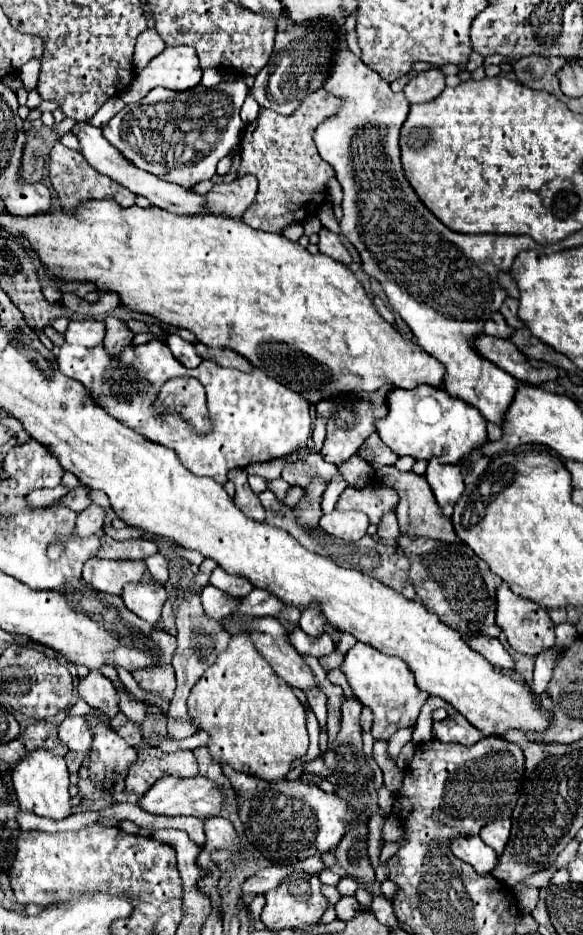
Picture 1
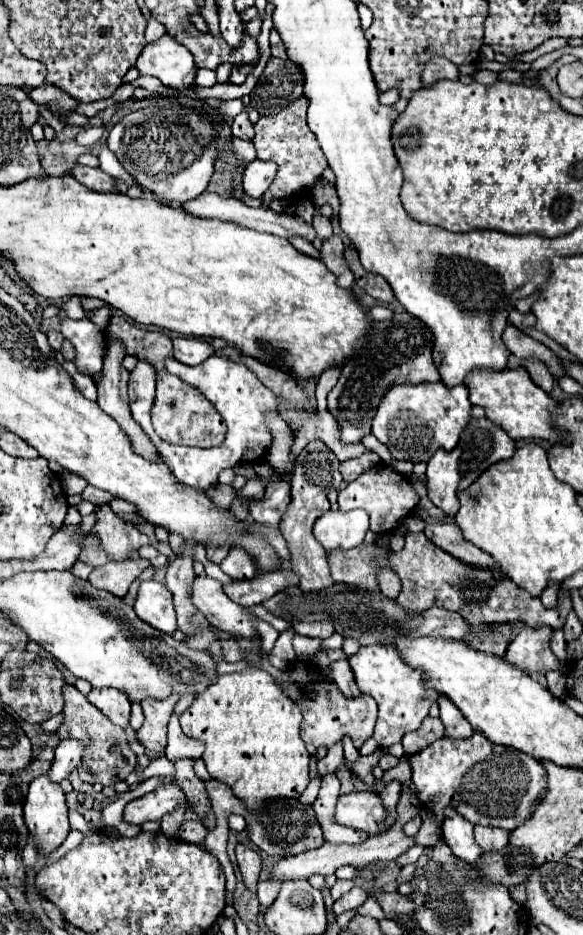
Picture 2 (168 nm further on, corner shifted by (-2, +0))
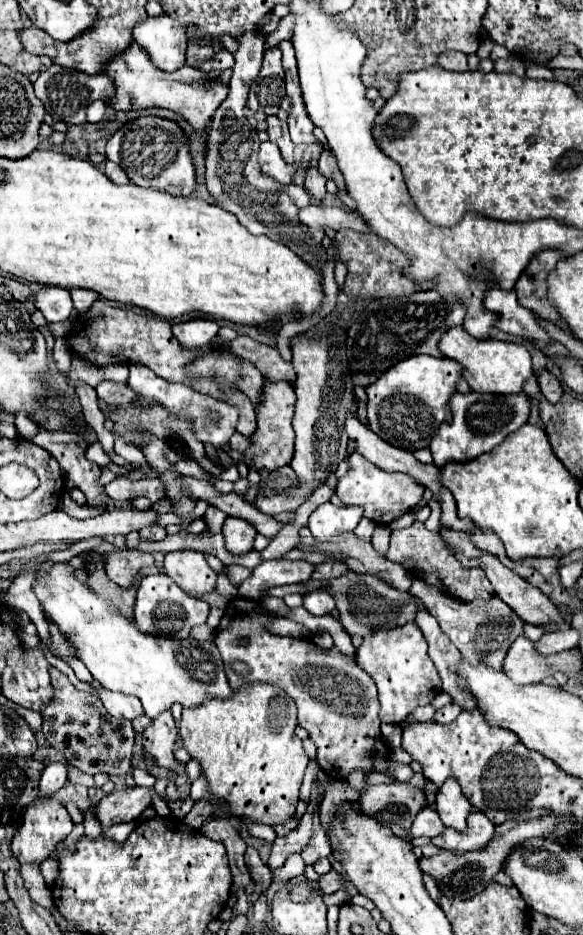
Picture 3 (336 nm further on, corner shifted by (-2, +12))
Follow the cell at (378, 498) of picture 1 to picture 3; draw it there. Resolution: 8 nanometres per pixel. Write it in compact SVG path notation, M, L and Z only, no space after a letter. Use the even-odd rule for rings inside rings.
M352 453L350 455L350 469L344 477L338 479L338 489L336 495L340 497L342 503L346 505L358 505L364 509L364 517L372 519L376 525L388 525L390 521L398 519L400 515L412 511L416 503L422 499L424 487L418 487L414 479L408 475L398 475L398 473L386 473L368 459L362 459L362 455Z

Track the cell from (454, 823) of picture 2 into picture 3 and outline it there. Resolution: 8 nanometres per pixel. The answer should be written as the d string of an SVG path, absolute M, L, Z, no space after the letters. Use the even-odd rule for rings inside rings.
M446 779L446 783L436 793L436 811L446 827L464 831L466 829L466 817L472 811L472 805L460 791L458 779Z

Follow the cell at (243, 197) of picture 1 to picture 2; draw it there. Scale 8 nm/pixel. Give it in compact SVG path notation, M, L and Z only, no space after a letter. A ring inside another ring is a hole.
M252 161L246 171L244 171L244 191L248 197L262 197L264 191L270 187L272 179L274 179L274 163L266 163L266 161Z

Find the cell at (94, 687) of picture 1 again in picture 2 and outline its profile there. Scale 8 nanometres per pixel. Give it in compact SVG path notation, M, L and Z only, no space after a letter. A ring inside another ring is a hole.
M92 689L88 695L90 703L94 703L114 725L126 727L130 719L130 701L118 689Z

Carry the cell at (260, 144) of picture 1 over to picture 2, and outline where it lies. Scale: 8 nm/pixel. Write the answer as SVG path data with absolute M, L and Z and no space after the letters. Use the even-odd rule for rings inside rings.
M302 97L292 105L284 107L280 113L264 115L258 119L258 123L254 123L256 135L252 143L256 147L256 159L272 161L278 165L278 173L272 181L272 187L260 197L264 209L270 209L270 203L274 199L290 199L292 195L296 201L302 201L310 193L312 185L322 177L324 169L328 167L326 157L322 155L322 149L318 147L318 141L314 139L314 133L308 127L306 109L308 109L308 101L306 97Z

